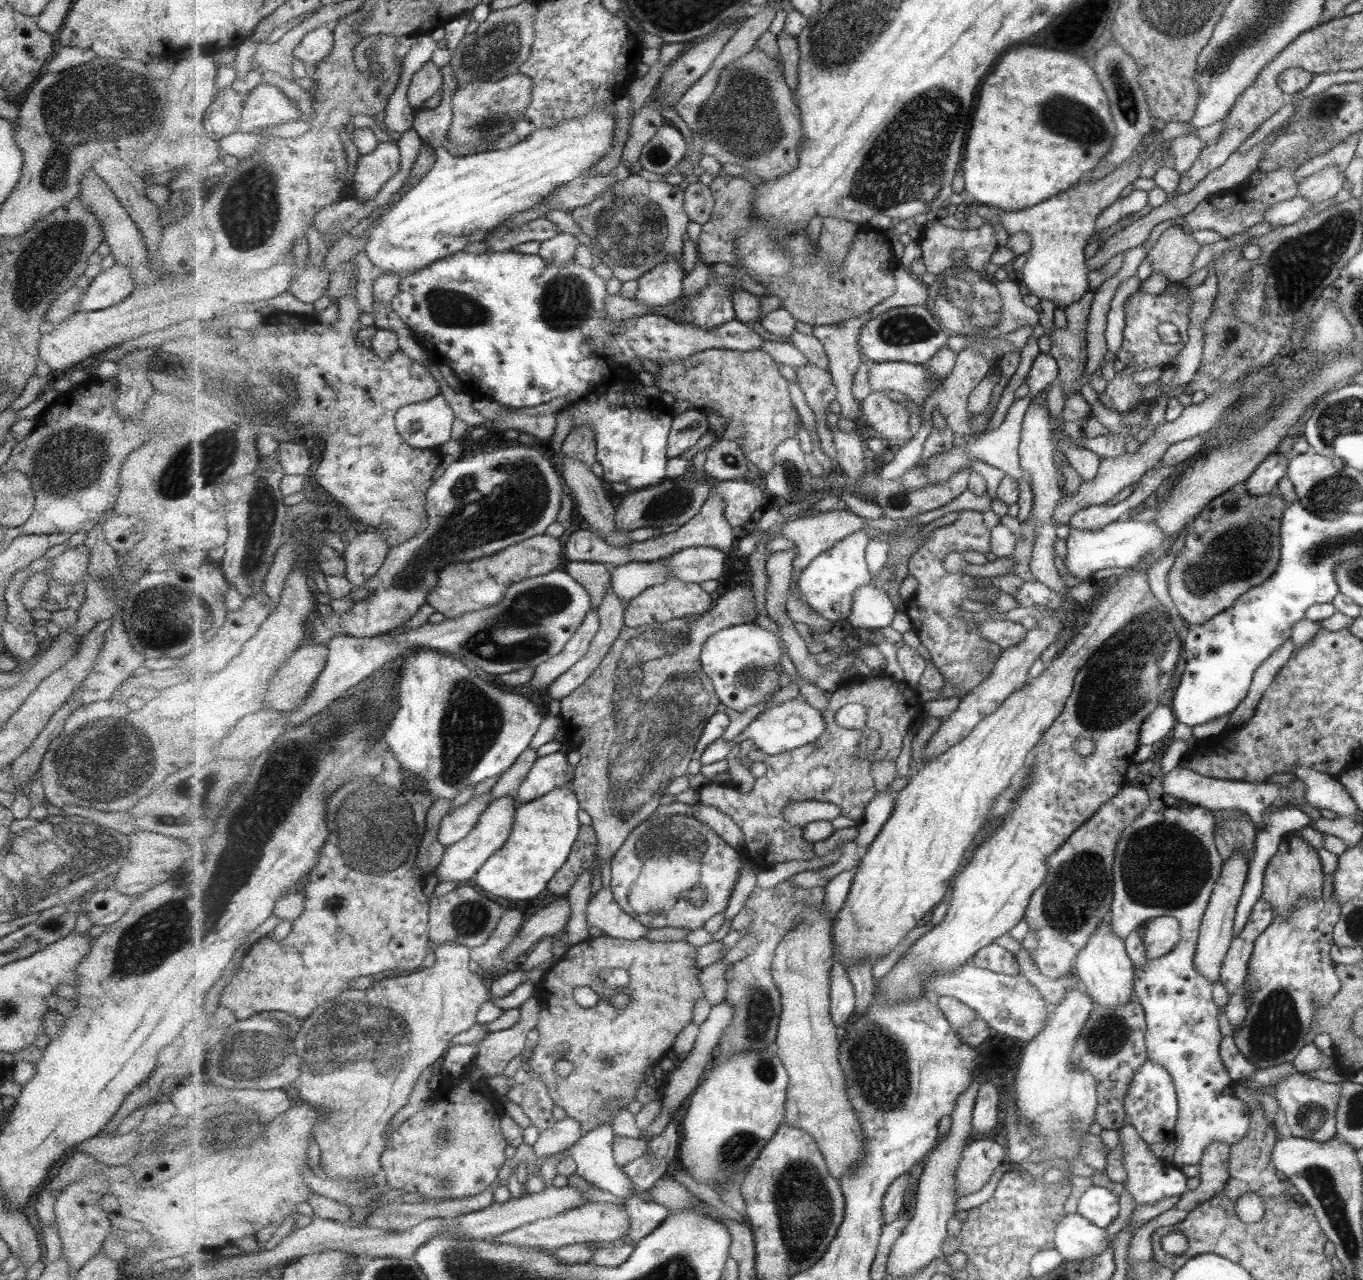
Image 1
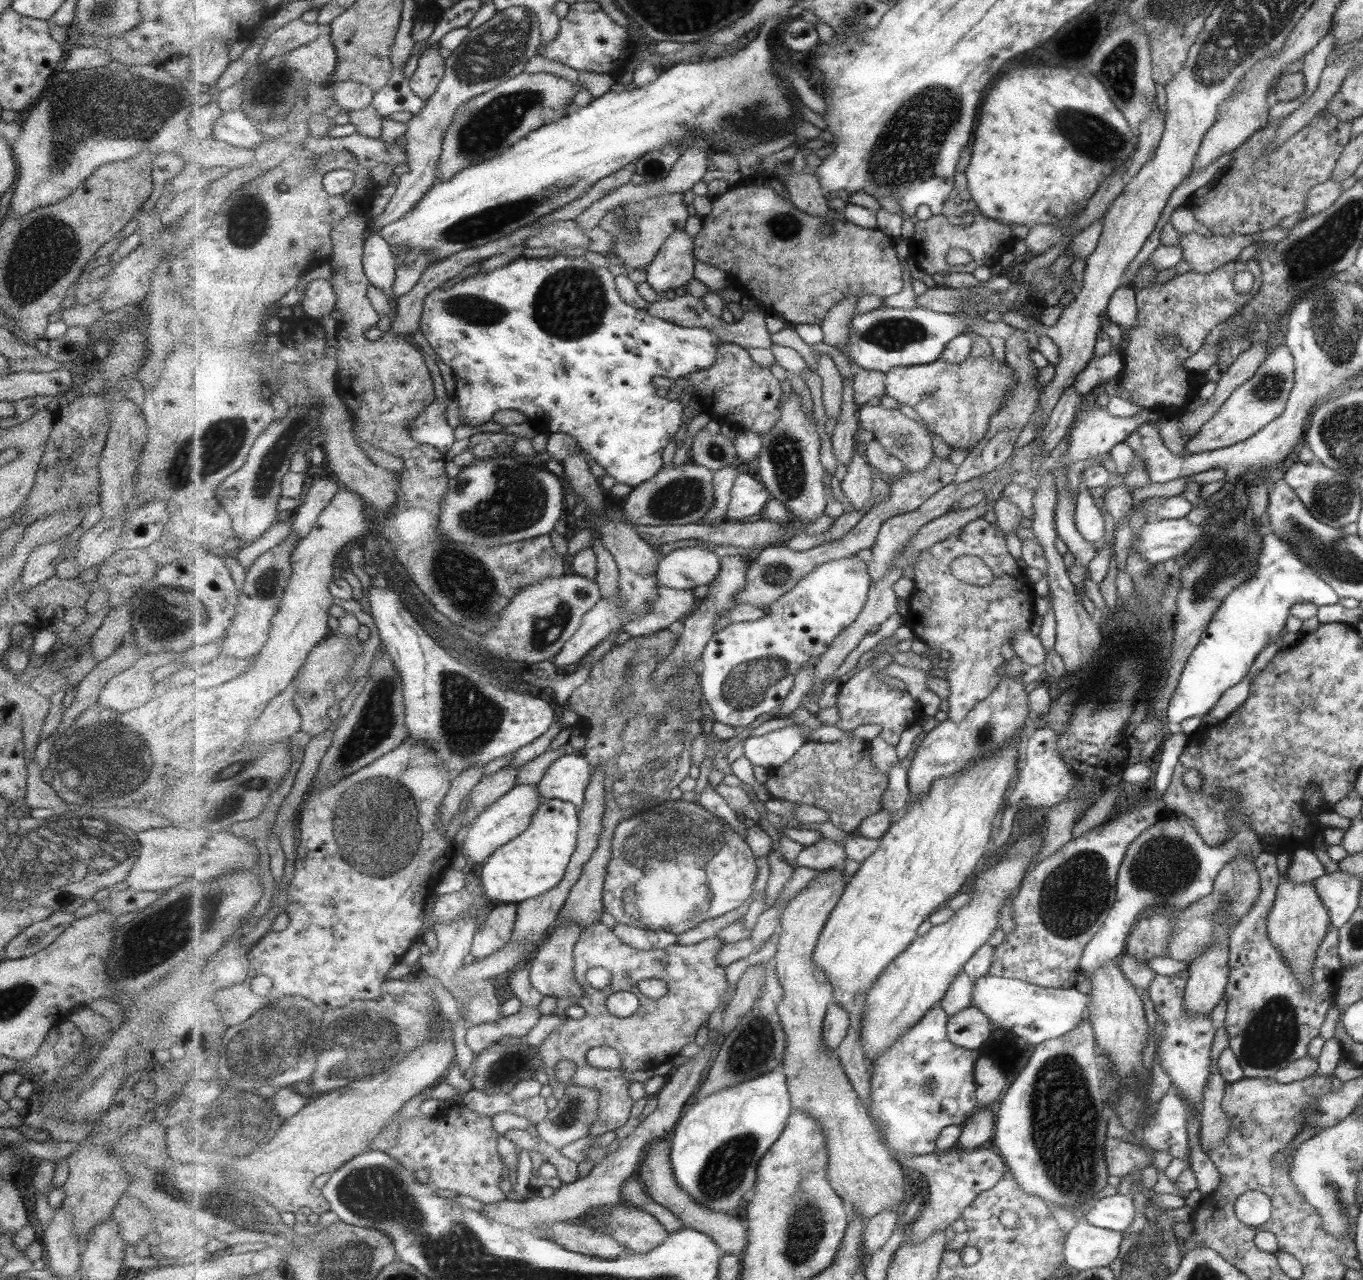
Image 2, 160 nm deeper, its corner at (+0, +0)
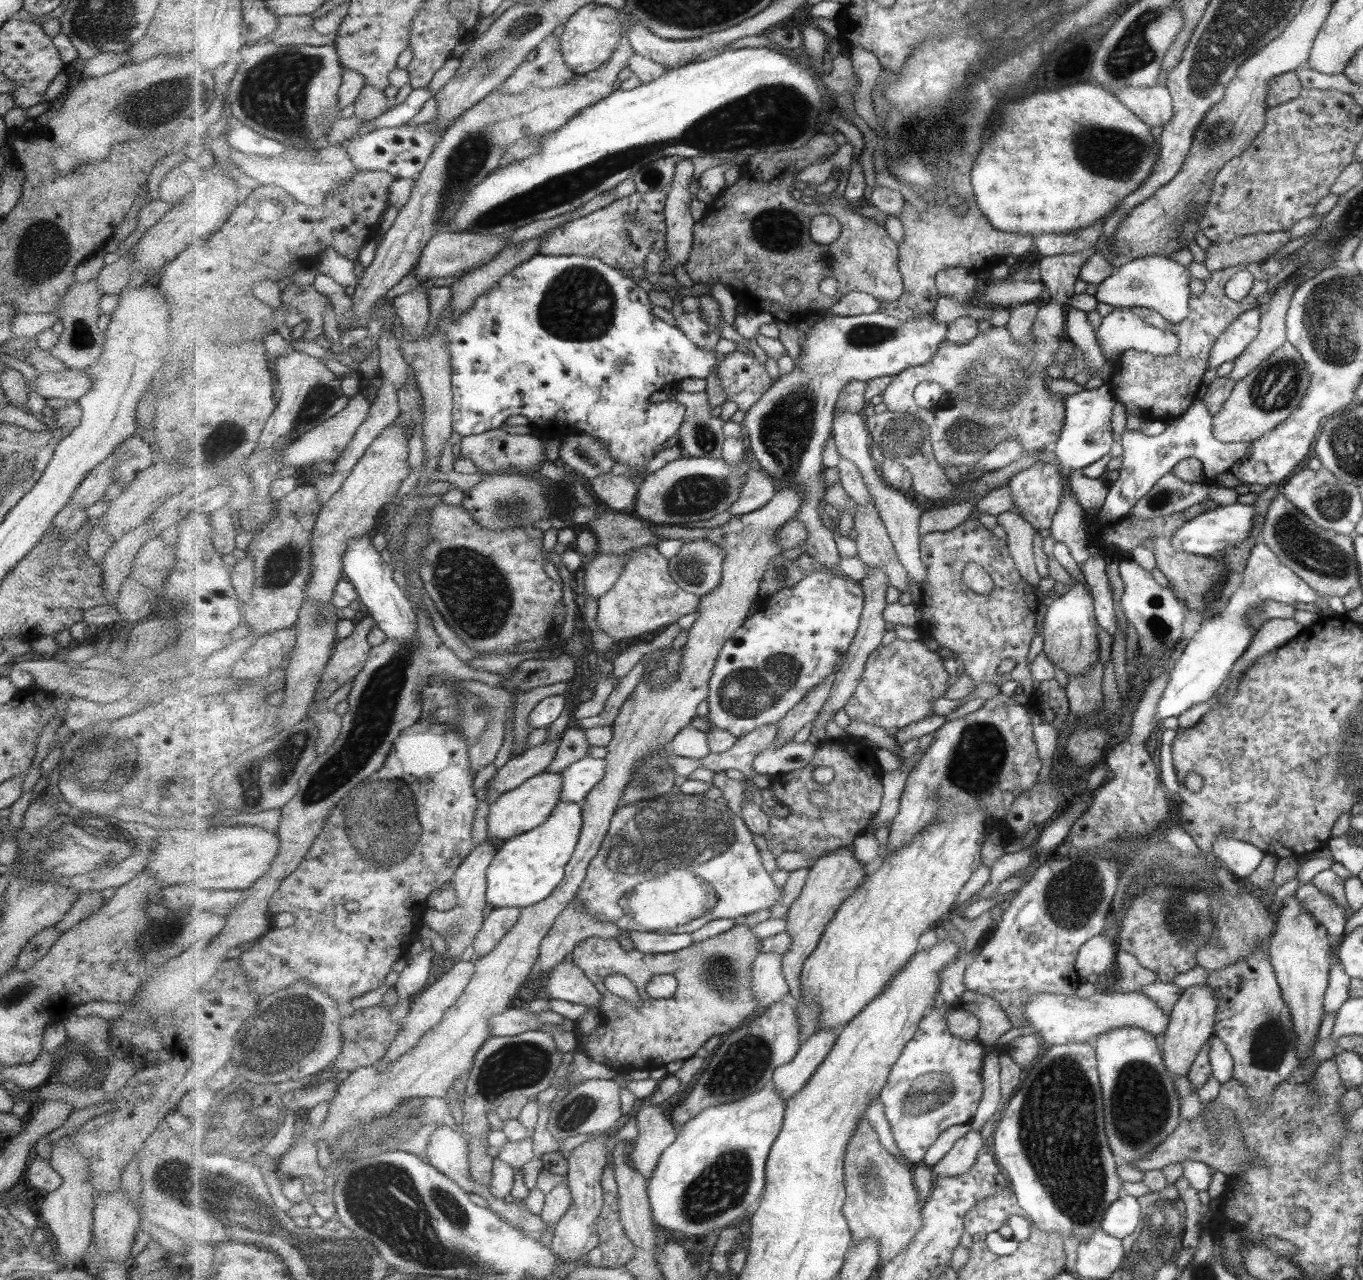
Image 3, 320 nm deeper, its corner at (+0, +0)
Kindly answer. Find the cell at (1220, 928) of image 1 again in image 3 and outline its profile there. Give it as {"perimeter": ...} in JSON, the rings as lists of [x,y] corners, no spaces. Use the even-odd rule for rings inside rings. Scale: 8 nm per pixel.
{"perimeter":[[[1192,985],[1183,989],[1170,1011],[1170,1024],[1164,1031],[1159,1048],[1162,1049],[1163,1064],[1172,1076],[1184,1076],[1190,1070],[1201,1047],[1211,1039],[1214,1032],[1214,1012],[1217,1001],[1210,985]]]}

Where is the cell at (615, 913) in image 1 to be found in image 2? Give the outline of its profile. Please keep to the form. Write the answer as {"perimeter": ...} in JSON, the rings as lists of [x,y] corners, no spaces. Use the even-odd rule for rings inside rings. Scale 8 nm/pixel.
{"perimeter":[[[621,923],[615,924],[614,931],[625,944],[645,951],[675,946],[680,939],[679,935],[673,932],[647,931]]]}

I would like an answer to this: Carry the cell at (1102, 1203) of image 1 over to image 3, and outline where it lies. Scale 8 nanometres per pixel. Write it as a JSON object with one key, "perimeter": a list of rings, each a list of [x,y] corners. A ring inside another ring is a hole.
{"perimeter":[[[1134,1196],[1119,1197],[1103,1215],[1100,1228],[1109,1236],[1122,1240],[1139,1224],[1140,1206]]]}

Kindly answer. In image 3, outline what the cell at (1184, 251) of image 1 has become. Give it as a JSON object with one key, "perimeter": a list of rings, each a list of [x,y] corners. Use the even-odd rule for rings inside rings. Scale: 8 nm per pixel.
{"perimeter":[[[1275,231],[1242,236],[1231,242],[1213,242],[1204,249],[1206,257],[1202,264],[1209,272],[1238,264],[1260,264],[1280,246],[1285,246],[1290,238],[1288,231]]]}

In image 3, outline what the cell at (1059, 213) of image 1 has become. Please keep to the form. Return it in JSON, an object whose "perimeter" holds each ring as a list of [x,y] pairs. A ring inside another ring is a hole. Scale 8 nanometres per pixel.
{"perimeter":[[[1164,84],[1150,87],[1120,87],[1119,92],[1111,94],[1134,112],[1143,124],[1150,127],[1165,125],[1174,112],[1169,90]]]}

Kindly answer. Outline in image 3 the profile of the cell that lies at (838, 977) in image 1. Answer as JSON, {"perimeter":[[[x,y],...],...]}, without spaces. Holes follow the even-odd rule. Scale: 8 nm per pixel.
{"perimeter":[[[819,1030],[802,1044],[799,1054],[791,1063],[775,1069],[772,1085],[778,1088],[783,1100],[788,1102],[807,1086],[834,1049],[838,1030]]]}

